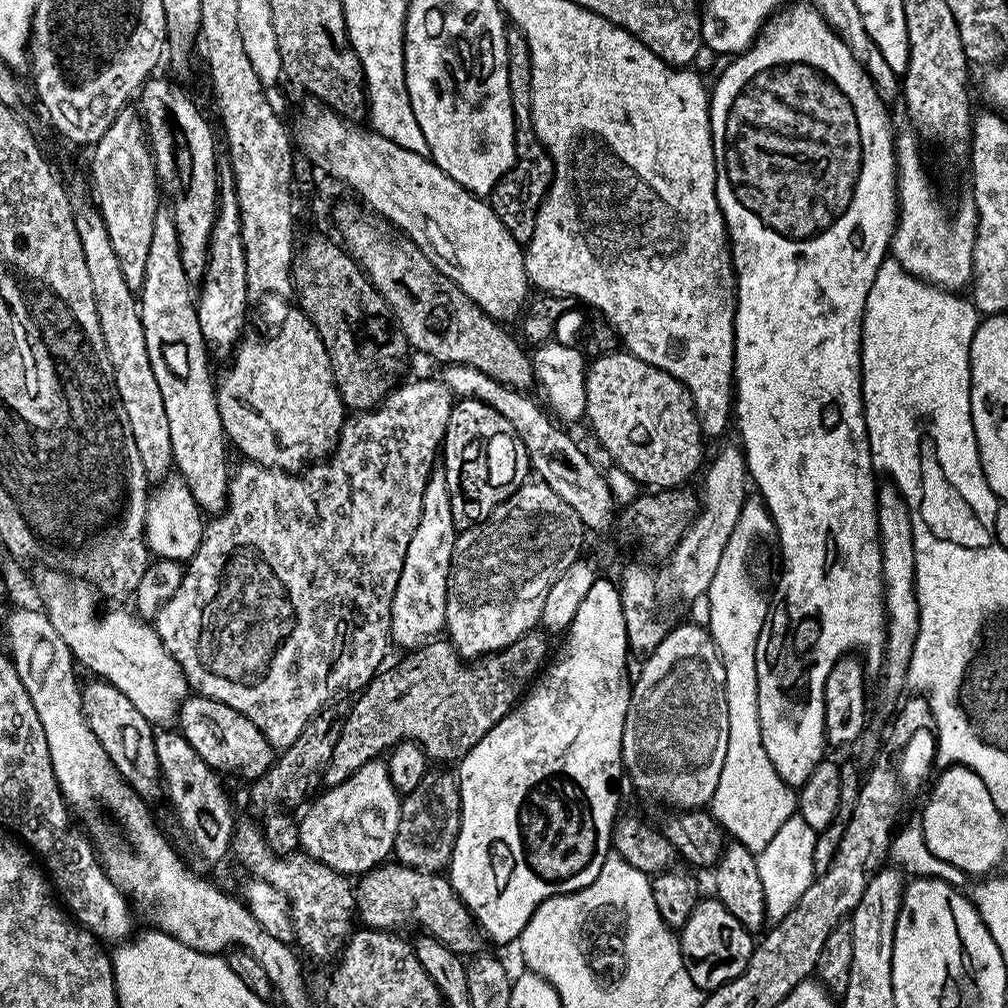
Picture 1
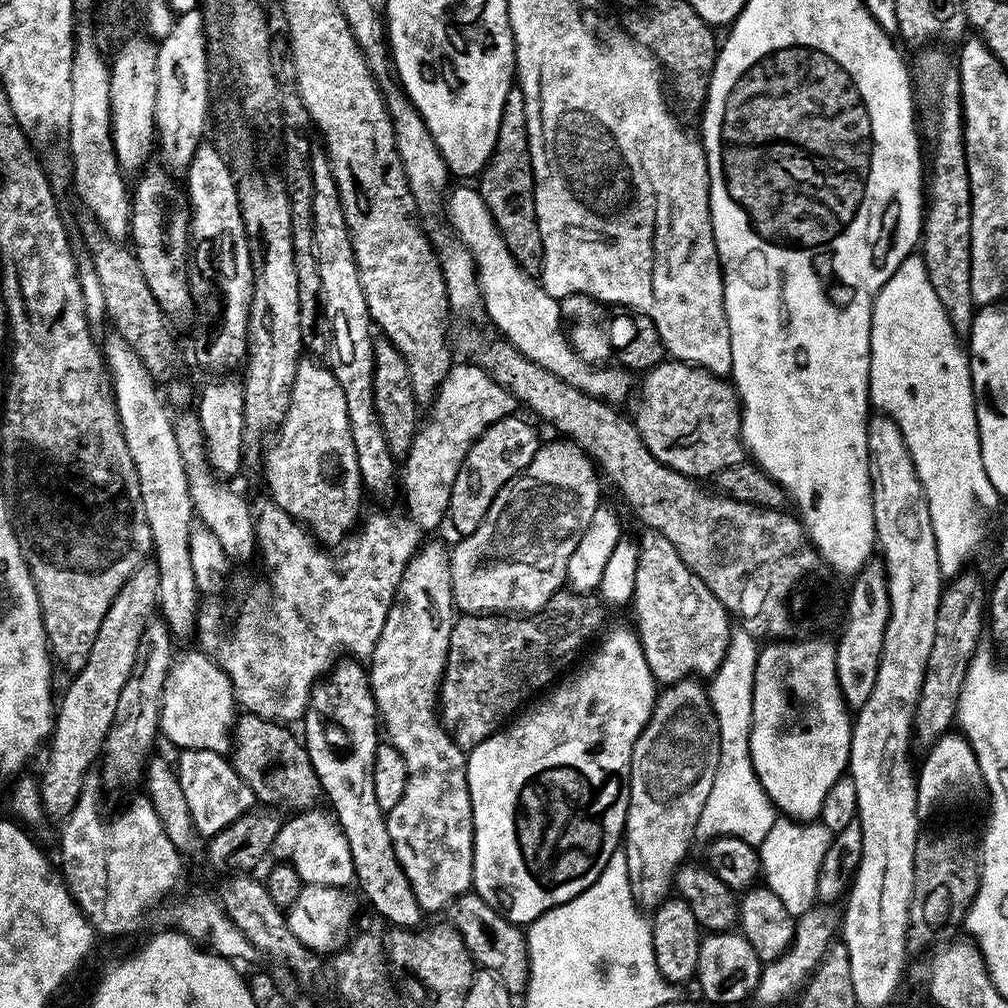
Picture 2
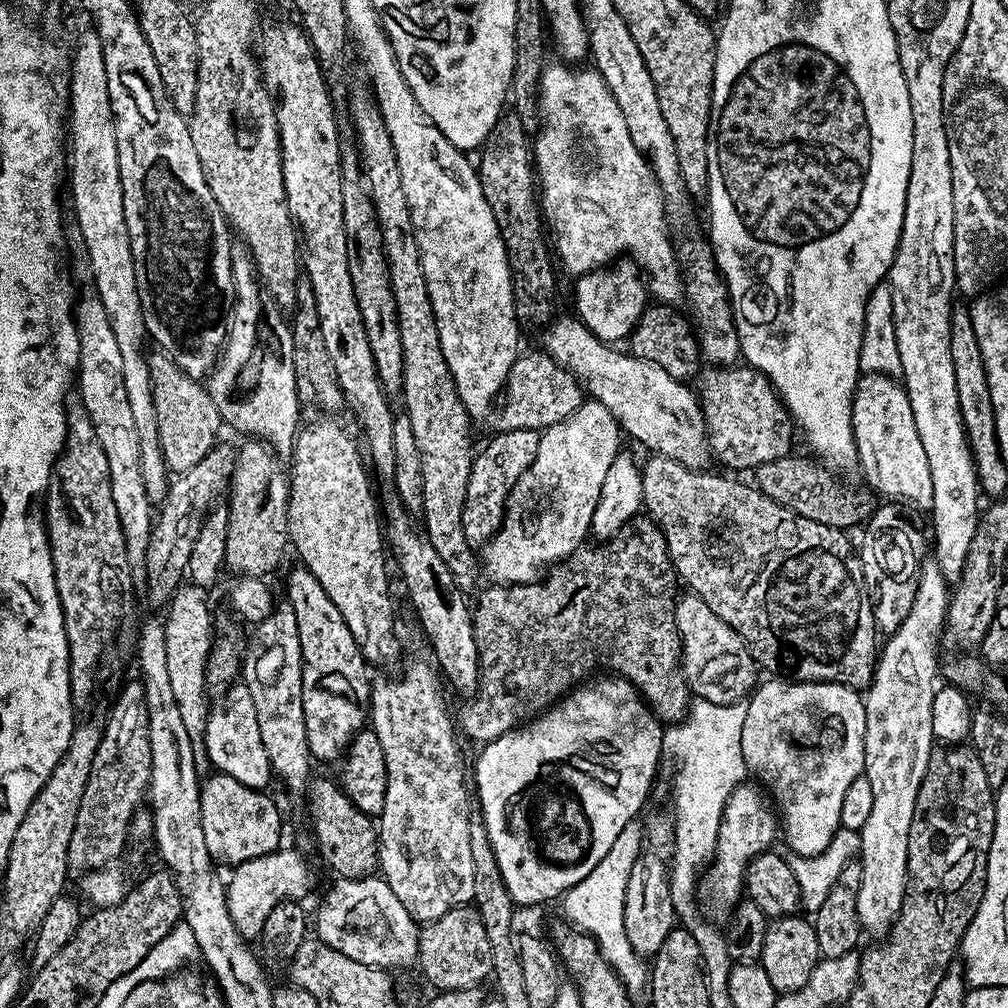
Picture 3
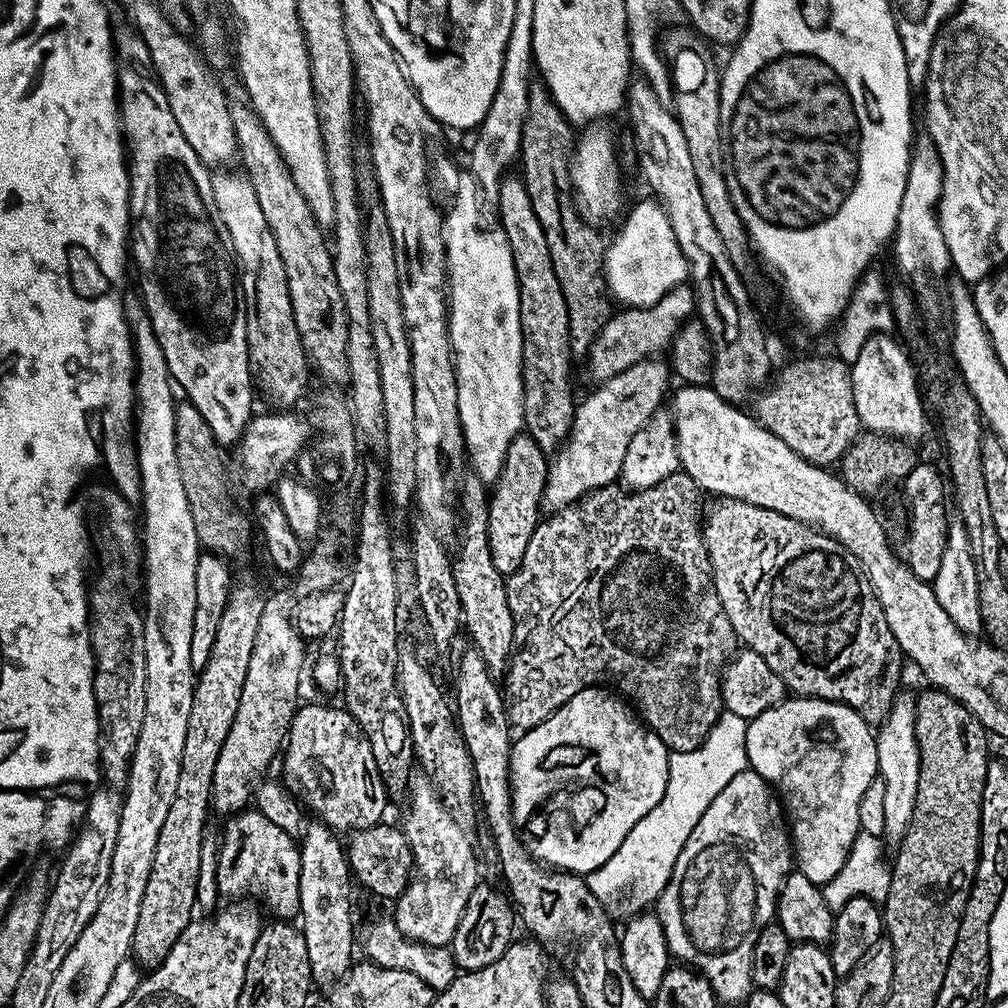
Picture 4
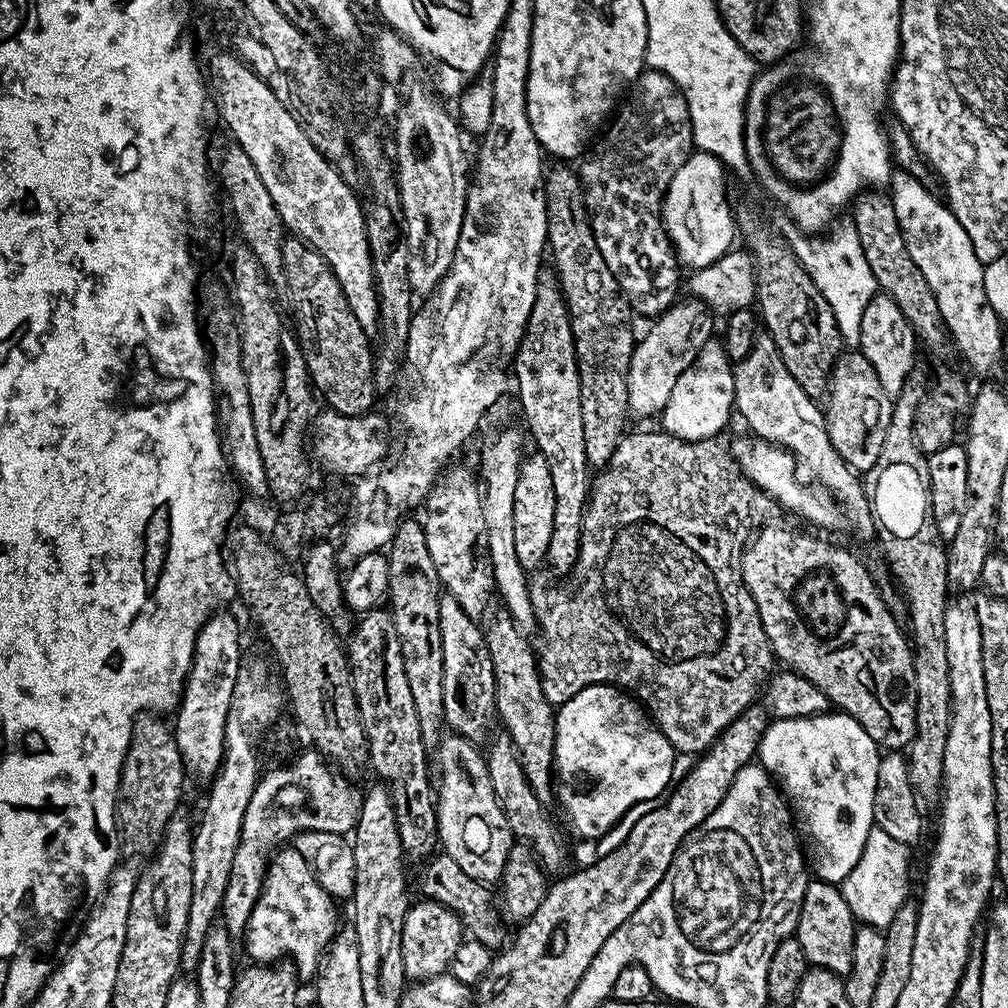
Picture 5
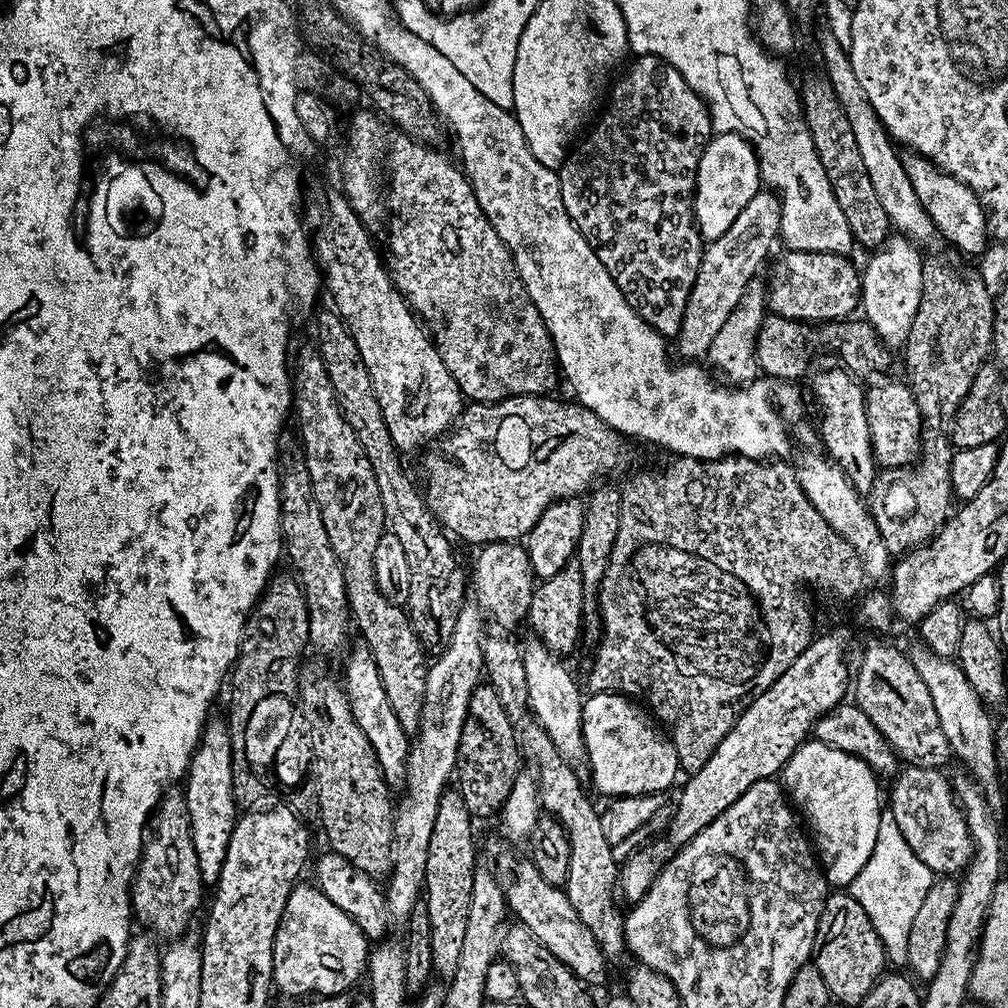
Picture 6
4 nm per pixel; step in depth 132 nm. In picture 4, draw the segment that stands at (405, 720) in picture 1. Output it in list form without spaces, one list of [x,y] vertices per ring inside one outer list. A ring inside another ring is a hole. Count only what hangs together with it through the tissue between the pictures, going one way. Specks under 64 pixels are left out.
[[[675,474],[673,476],[666,477],[664,481],[660,481],[656,485],[650,486],[649,488],[644,488],[640,491],[632,490],[627,492],[623,487],[620,487],[621,489],[616,487],[617,486],[596,488],[592,492],[589,492],[585,499],[579,501],[578,506],[569,506],[563,509],[563,511],[561,511],[559,514],[553,515],[556,516],[553,518],[553,520],[548,520],[548,518],[541,519],[540,523],[537,524],[536,529],[534,530],[534,534],[530,538],[530,546],[526,546],[526,558],[522,558],[522,566],[518,566],[518,570],[514,570],[514,574],[512,576],[507,577],[506,583],[508,586],[508,601],[510,602],[510,614],[514,618],[514,651],[510,661],[510,667],[507,669],[506,672],[506,679],[503,681],[502,684],[502,695],[506,701],[506,707],[508,709],[508,718],[509,721],[511,721],[511,723],[515,725],[517,729],[519,729],[518,727],[520,727],[520,730],[527,730],[533,728],[534,726],[538,726],[548,716],[553,716],[553,714],[558,711],[560,707],[563,706],[565,700],[574,698],[574,694],[578,694],[582,691],[582,689],[594,688],[597,686],[611,686],[613,689],[615,689],[617,693],[623,694],[625,697],[627,697],[629,701],[631,701],[633,705],[635,705],[635,707],[638,709],[639,715],[642,717],[643,723],[647,724],[648,727],[652,729],[652,731],[657,732],[658,735],[660,735],[660,741],[662,741],[662,743],[664,743],[669,750],[671,750],[672,752],[692,752],[693,750],[695,750],[695,748],[700,747],[704,739],[706,739],[710,734],[710,730],[712,729],[712,727],[716,725],[717,718],[722,715],[722,701],[720,699],[720,678],[723,673],[725,664],[727,664],[728,661],[731,660],[734,656],[734,649],[732,650],[732,647],[735,646],[736,648],[738,644],[736,638],[736,631],[733,630],[730,626],[730,618],[728,618],[726,614],[721,610],[721,602],[718,598],[718,594],[716,593],[716,588],[713,586],[713,584],[706,584],[706,582],[704,582],[704,580],[712,579],[706,578],[706,572],[712,572],[712,561],[710,560],[708,556],[708,551],[705,548],[705,542],[702,535],[701,521],[696,521],[696,508],[694,505],[692,505],[692,503],[694,503],[696,500],[696,495],[698,495],[698,489],[696,483],[693,482],[691,478],[683,474]],[[640,492],[644,496],[644,502],[646,502],[646,498],[648,498],[648,504],[650,504],[650,506],[656,506],[656,508],[654,508],[654,516],[658,516],[658,522],[656,522],[656,532],[658,532],[658,534],[656,534],[656,538],[652,538],[652,540],[656,542],[658,554],[666,556],[668,560],[675,561],[675,564],[677,565],[682,565],[684,575],[688,577],[688,580],[690,581],[690,586],[693,587],[689,596],[684,596],[684,600],[656,600],[656,596],[652,596],[652,580],[640,580],[640,576],[632,576],[632,580],[628,580],[628,576],[620,576],[620,580],[616,580],[617,567],[620,567],[620,572],[636,572],[636,564],[644,564],[644,560],[636,560],[636,556],[646,555],[646,553],[644,553],[644,542],[646,542],[646,540],[644,540],[644,538],[640,540],[640,536],[636,536],[636,546],[638,546],[638,548],[642,550],[642,554],[630,554],[630,558],[626,558],[626,562],[624,562],[622,566],[618,566],[616,562],[612,560],[612,556],[610,556],[610,552],[616,552],[616,546],[614,546],[614,542],[616,542],[616,522],[614,522],[614,508],[618,508],[618,512],[626,510],[626,504],[632,504],[632,502],[634,502],[634,500],[631,500],[631,498],[640,498]]]

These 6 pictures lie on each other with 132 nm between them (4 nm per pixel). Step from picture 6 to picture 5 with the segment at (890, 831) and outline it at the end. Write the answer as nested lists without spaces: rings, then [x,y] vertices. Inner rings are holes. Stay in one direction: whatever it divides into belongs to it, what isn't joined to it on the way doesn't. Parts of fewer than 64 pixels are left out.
[[[873,827],[866,838],[862,858],[858,858],[858,866],[850,870],[842,885],[842,891],[852,915],[861,925],[886,930],[892,925],[896,911],[909,899],[908,851],[910,851],[909,845],[890,838],[886,830]]]

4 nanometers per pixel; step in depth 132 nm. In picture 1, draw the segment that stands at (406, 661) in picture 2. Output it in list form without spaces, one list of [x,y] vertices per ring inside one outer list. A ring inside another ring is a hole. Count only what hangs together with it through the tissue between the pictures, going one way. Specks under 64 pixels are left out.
[[[433,471],[428,477],[426,494],[422,496],[422,518],[418,518],[418,530],[414,530],[410,546],[406,546],[406,562],[402,562],[402,574],[394,590],[390,640],[395,647],[397,644],[400,648],[419,650],[445,631],[448,576],[452,573],[457,535],[454,514],[450,514],[450,490],[446,478],[443,471]],[[429,770],[417,788],[403,797],[394,856],[408,868],[423,872],[447,869],[460,829],[460,785],[448,772]]]

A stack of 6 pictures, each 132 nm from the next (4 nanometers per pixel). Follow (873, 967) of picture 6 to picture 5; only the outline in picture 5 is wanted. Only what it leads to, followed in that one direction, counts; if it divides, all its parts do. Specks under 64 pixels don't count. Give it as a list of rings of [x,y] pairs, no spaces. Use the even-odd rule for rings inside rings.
[[[809,879],[794,933],[794,938],[802,946],[809,965],[830,970],[841,978],[847,976],[852,970],[854,934],[857,927],[858,921],[852,915],[843,891],[825,880]]]

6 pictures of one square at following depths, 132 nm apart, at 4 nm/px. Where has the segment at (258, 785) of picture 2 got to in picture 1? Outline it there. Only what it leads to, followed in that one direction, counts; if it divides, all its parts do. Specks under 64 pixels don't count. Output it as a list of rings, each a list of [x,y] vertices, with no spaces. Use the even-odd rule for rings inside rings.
[[[192,694],[185,699],[180,705],[178,731],[186,738],[186,742],[190,742],[190,746],[194,746],[202,762],[206,762],[211,768],[221,773],[237,772],[238,775],[245,776],[245,781],[248,782],[257,780],[262,773],[267,772],[274,759],[272,743],[262,734],[262,730],[258,730],[258,726],[254,726],[254,722],[250,722],[250,718],[246,718],[246,714],[234,710],[234,706],[226,706],[226,702],[218,702],[209,696]]]

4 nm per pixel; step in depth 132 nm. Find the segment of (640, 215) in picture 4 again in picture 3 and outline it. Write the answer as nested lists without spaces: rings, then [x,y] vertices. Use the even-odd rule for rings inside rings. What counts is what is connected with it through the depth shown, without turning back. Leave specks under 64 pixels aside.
[[[624,258],[603,269],[585,273],[576,281],[574,304],[577,319],[604,343],[617,343],[629,337],[637,322],[647,311],[649,291],[639,268],[630,258]]]

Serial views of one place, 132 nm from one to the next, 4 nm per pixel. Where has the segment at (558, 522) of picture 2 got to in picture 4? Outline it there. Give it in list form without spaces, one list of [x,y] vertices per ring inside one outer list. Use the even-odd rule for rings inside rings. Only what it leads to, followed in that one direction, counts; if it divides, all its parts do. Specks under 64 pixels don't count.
[[[660,358],[643,360],[630,370],[622,370],[614,378],[603,381],[588,397],[577,403],[576,416],[568,439],[551,457],[548,481],[544,487],[543,507],[563,510],[585,499],[596,488],[609,487],[620,476],[623,458],[631,438],[641,426],[665,403],[670,368]]]

